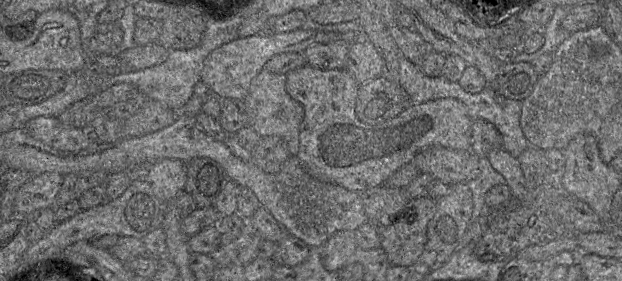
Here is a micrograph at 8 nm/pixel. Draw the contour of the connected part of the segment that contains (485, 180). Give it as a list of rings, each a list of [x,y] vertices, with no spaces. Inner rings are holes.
[[[486,157],[478,159],[479,175],[466,185],[472,193],[473,213],[471,222],[481,219],[487,212],[485,195],[494,186],[505,184],[504,177],[498,173]]]

